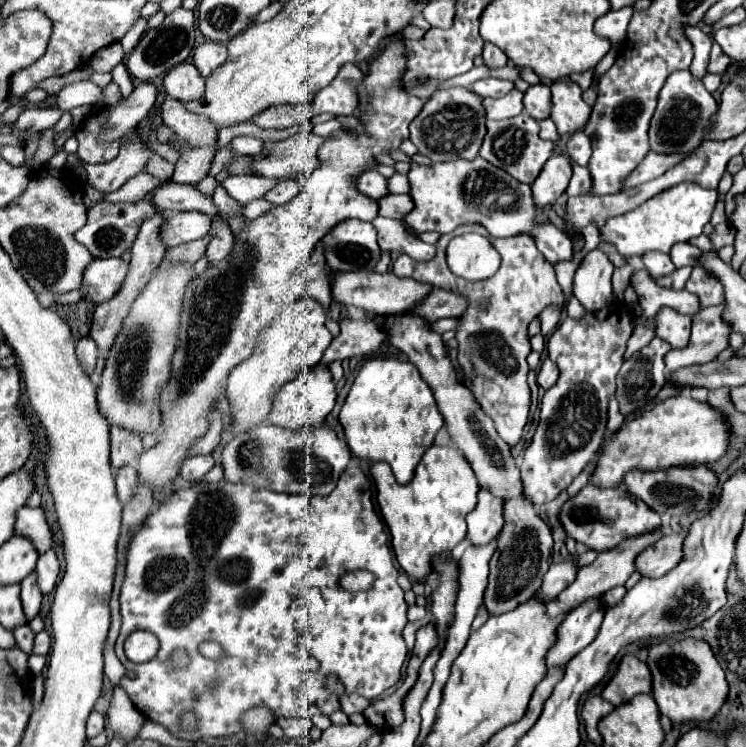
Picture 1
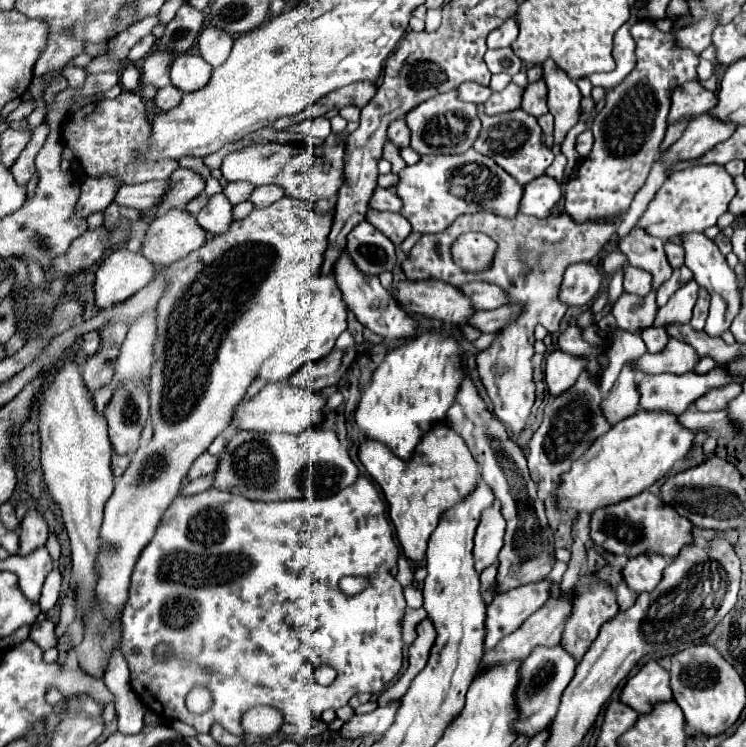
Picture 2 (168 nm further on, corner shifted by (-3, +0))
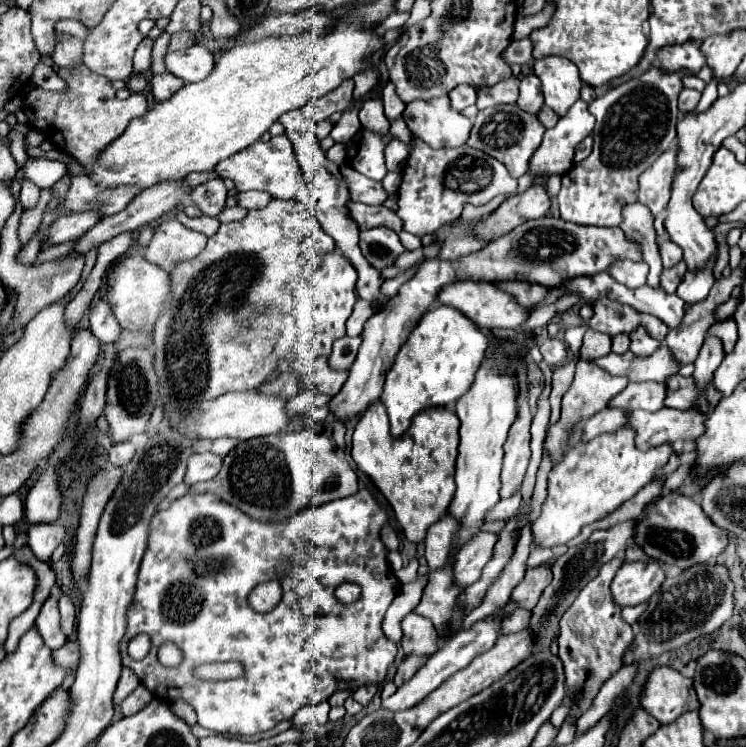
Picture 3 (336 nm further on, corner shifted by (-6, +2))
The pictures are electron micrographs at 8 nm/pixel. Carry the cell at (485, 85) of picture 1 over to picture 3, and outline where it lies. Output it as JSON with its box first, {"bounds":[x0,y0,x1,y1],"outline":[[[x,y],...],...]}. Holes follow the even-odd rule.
{"bounds":[449,85,477,111],"outline":[[[457,85],[449,93],[449,99],[451,99],[453,109],[463,111],[465,107],[475,105],[475,101],[477,101],[477,87],[473,87],[473,85]]]}

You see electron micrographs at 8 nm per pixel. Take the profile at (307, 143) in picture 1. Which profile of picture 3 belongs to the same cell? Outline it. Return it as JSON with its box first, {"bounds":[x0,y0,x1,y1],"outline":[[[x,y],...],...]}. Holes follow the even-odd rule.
{"bounds":[217,135,299,199],"outline":[[[285,135],[271,137],[271,141],[263,143],[257,141],[251,145],[251,149],[243,149],[243,153],[235,153],[235,157],[223,159],[217,167],[219,177],[231,179],[237,187],[237,191],[249,191],[259,189],[271,193],[275,199],[295,199],[295,193],[299,189],[299,163],[293,153],[293,145]]]}

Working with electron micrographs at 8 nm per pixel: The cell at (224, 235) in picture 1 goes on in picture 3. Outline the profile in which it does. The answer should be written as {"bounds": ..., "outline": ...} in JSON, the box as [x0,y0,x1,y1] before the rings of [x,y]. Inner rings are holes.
{"bounds":[189,177,227,217],"outline":[[[219,177],[195,187],[193,193],[189,195],[189,203],[195,203],[207,217],[217,217],[225,209],[225,199],[227,187]]]}

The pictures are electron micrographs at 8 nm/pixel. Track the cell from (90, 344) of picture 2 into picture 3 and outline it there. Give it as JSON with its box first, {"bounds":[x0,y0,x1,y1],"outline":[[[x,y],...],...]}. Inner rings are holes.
{"bounds":[91,299,119,343],"outline":[[[101,299],[93,309],[91,309],[91,333],[101,341],[101,343],[113,343],[119,337],[119,323],[107,305],[105,299]]]}

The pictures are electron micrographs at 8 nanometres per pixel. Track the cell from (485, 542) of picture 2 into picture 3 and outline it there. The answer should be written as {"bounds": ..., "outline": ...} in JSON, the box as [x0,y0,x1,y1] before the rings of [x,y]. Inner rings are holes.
{"bounds":[455,531,499,587],"outline":[[[481,531],[477,533],[475,539],[471,539],[455,557],[455,579],[459,581],[459,585],[469,587],[473,585],[479,577],[483,567],[491,561],[493,557],[493,549],[495,543],[499,541],[497,533],[489,533],[489,531]]]}

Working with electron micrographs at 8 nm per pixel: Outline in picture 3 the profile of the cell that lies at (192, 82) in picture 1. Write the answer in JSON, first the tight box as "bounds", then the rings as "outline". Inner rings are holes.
{"bounds":[165,45,215,83],"outline":[[[193,45],[183,51],[167,53],[165,65],[175,77],[183,79],[185,83],[195,83],[209,77],[215,61],[213,55],[203,45]]]}

